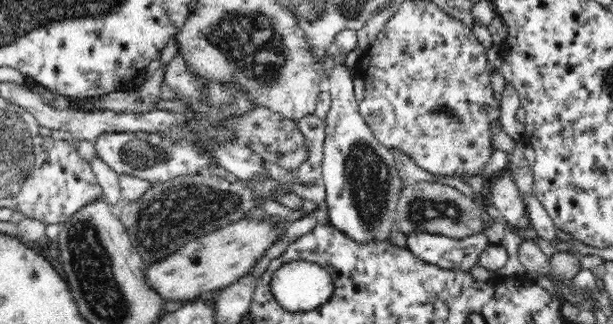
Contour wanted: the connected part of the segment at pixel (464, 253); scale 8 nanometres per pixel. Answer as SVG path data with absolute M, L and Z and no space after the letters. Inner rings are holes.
M413 230L407 234L407 247L412 254L439 268L469 271L477 266L483 250L491 244L487 236L479 232L464 239L443 234Z

